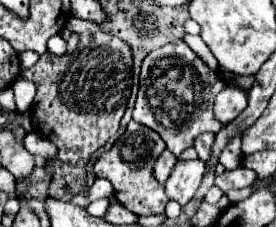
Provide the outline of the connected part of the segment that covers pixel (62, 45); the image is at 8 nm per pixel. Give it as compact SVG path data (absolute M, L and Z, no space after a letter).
M53 36L49 42L47 42L47 52L55 54L55 56L61 56L67 52L67 42L61 38L61 36Z

